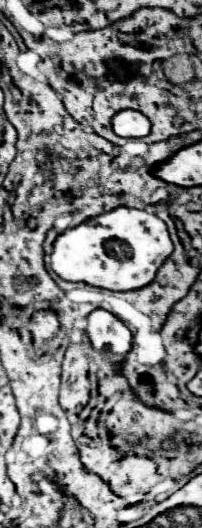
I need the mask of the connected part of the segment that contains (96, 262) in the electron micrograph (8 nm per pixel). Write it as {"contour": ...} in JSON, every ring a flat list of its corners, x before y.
{"contour":[[117,207,57,235,47,261,65,281,81,281,109,291,133,291,155,279,157,269,171,255,171,251,173,243,169,239,167,225,155,213]]}

